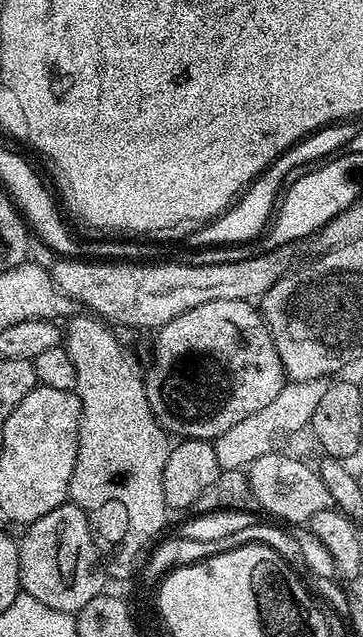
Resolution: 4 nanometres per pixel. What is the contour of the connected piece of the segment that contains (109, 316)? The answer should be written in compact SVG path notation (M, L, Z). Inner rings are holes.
M285 247L261 254L251 259L234 259L231 263L81 263L78 257L62 257L52 267L52 274L63 295L89 309L107 324L157 329L168 325L168 321L176 321L176 317L188 313L188 309L196 309L196 305L208 305L208 301L261 300L292 267L286 260L288 251Z

